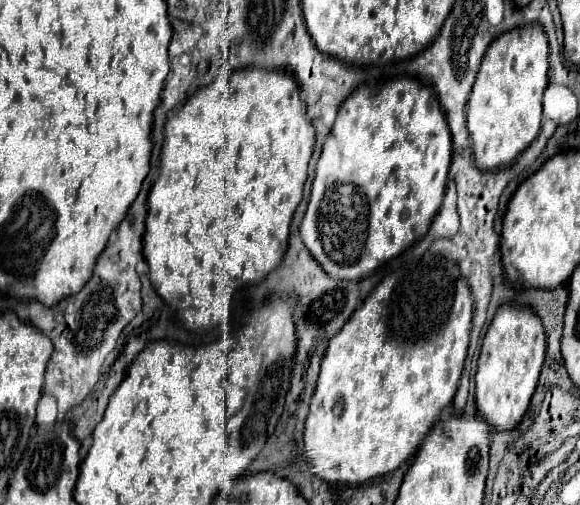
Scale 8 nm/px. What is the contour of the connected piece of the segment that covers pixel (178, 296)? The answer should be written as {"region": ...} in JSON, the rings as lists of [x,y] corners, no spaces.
{"region":[[[243,68],[235,70],[227,80],[215,80],[209,86],[199,88],[193,96],[189,96],[181,106],[173,108],[167,116],[163,128],[163,146],[161,146],[161,162],[159,162],[159,178],[155,180],[149,192],[149,214],[147,214],[147,230],[145,230],[145,260],[149,264],[149,278],[157,294],[179,314],[187,330],[207,330],[229,322],[231,318],[231,296],[243,284],[259,284],[271,270],[275,270],[287,250],[289,224],[295,208],[303,196],[303,184],[307,180],[307,166],[315,146],[315,128],[307,120],[305,102],[299,98],[299,86],[293,74],[287,68]]]}

